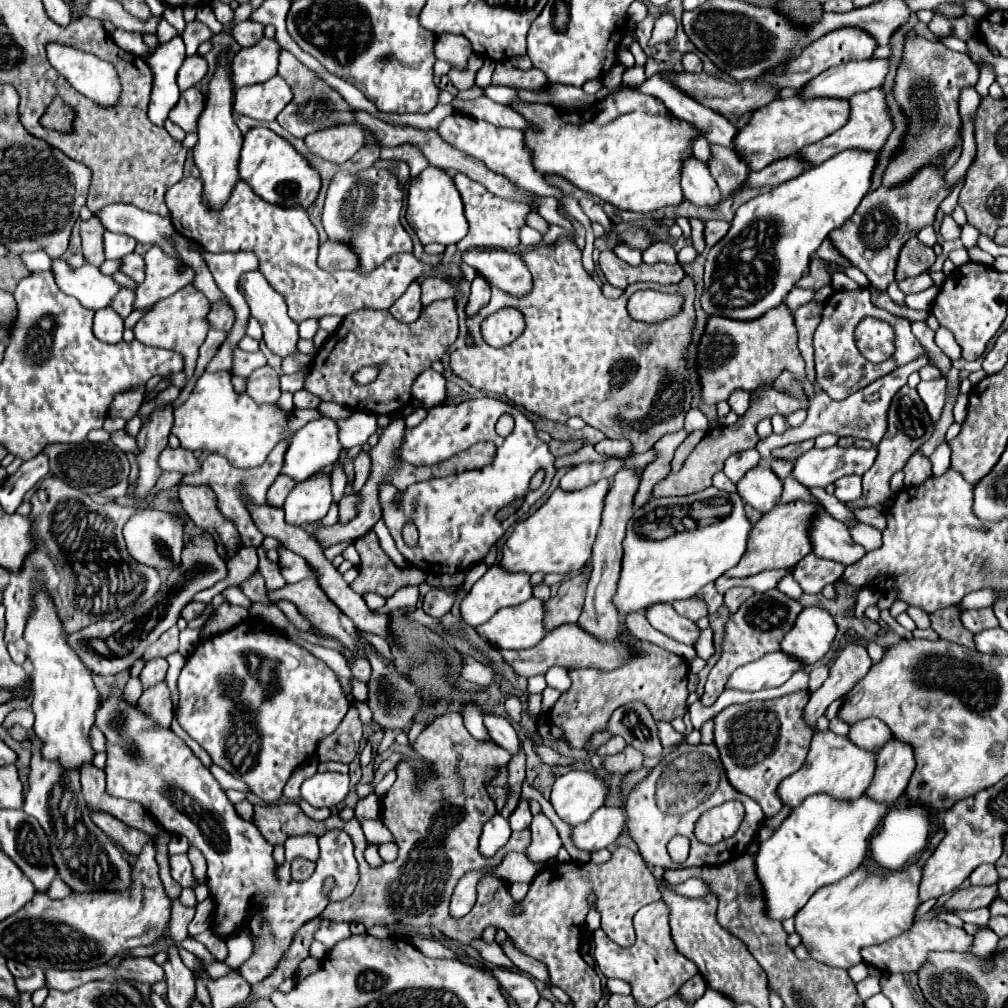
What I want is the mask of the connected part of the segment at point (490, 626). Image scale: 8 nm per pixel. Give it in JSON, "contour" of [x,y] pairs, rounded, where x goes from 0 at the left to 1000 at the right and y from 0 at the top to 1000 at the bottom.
{"contour":[[[526,593],[516,601],[498,603],[482,619],[470,625],[496,645],[528,643],[542,629],[538,621],[538,597]]]}

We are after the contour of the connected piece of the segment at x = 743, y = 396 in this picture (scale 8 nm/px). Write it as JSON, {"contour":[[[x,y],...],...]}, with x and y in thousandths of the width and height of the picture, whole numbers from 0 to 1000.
{"contour":[[[730,387],[730,389],[726,389],[726,393],[722,395],[722,401],[724,401],[724,405],[730,409],[730,411],[738,411],[740,409],[740,405],[742,405],[742,401],[744,401],[744,391],[740,391],[738,387]]]}

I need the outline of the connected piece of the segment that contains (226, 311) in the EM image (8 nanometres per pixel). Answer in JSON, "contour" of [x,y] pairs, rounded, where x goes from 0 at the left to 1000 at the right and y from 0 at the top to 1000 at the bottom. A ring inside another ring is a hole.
{"contour":[[[212,300],[210,310],[206,310],[206,321],[212,327],[228,327],[232,321],[232,308],[226,300]]]}

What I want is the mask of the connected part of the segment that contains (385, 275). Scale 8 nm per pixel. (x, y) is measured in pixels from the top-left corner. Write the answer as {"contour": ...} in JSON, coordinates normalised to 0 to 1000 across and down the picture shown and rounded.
{"contour":[[[190,175],[181,177],[165,190],[165,204],[175,230],[192,238],[206,250],[252,250],[256,256],[256,268],[262,272],[266,282],[282,294],[286,302],[286,313],[296,321],[323,312],[341,315],[355,306],[383,308],[401,292],[409,278],[429,268],[427,262],[419,262],[411,256],[411,252],[393,252],[363,274],[351,268],[321,270],[313,264],[315,230],[306,218],[302,206],[280,206],[266,202],[240,179],[232,183],[230,194],[220,208],[204,206],[200,190],[200,179]]]}

